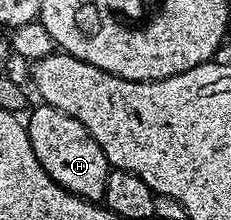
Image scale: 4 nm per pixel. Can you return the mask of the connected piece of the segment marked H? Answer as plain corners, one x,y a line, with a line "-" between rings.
39,103
37,107
26,124
32,150
36,150
36,162
40,162
48,178
52,178
52,182
56,182
64,190
85,200
101,201
112,166
104,150
100,150
96,138
88,134
79,120
64,114
64,110
56,110
51,104
44,103

